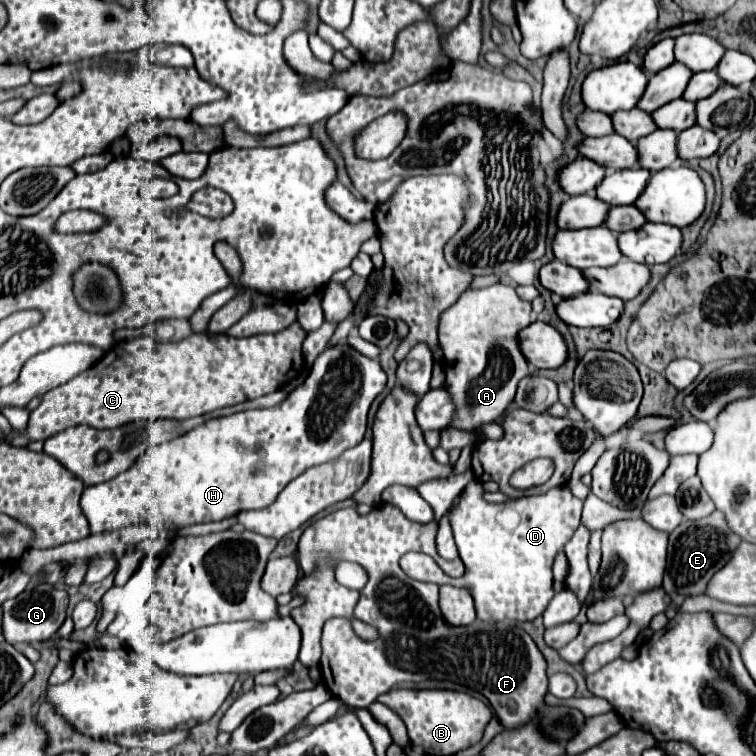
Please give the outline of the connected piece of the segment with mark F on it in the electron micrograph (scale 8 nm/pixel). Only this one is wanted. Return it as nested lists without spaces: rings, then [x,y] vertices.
[[[380,502],[374,510],[370,510],[364,516],[360,516],[354,508],[342,508],[342,510],[326,514],[324,518],[316,520],[312,526],[306,528],[306,532],[302,534],[300,544],[298,544],[298,560],[300,560],[300,568],[304,570],[304,574],[312,574],[324,562],[330,562],[332,566],[344,562],[344,560],[360,564],[368,572],[368,582],[360,592],[360,600],[356,604],[354,616],[368,622],[368,624],[374,624],[380,630],[380,638],[376,642],[366,642],[354,634],[350,620],[334,618],[332,624],[324,626],[320,668],[322,668],[322,676],[324,676],[328,688],[332,688],[334,696],[342,698],[348,706],[368,708],[380,694],[392,690],[396,686],[396,682],[448,680],[456,686],[456,690],[466,690],[466,692],[476,690],[484,698],[488,698],[488,702],[492,704],[496,716],[502,720],[506,730],[512,730],[512,728],[526,724],[538,712],[538,716],[544,718],[540,722],[540,728],[544,728],[542,732],[558,742],[568,742],[584,726],[584,714],[578,708],[562,710],[562,708],[552,708],[552,706],[544,704],[546,682],[548,682],[546,660],[544,660],[542,652],[538,650],[538,646],[534,644],[534,640],[514,622],[488,624],[486,636],[474,636],[476,630],[472,630],[470,626],[468,628],[466,626],[454,628],[454,626],[446,624],[446,620],[442,618],[442,612],[438,608],[438,586],[432,582],[416,582],[400,568],[398,560],[406,552],[416,550],[416,552],[430,554],[438,562],[438,566],[449,576],[462,576],[464,564],[460,558],[448,562],[438,554],[436,532],[438,532],[436,522],[428,522],[428,524],[412,522],[400,512],[400,508],[396,508],[394,504],[388,504],[388,502]]]

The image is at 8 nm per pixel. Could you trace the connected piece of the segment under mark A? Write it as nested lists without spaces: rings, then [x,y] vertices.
[[[494,284],[468,290],[452,308],[440,314],[440,346],[444,350],[446,388],[456,404],[452,428],[478,430],[482,424],[496,422],[512,404],[518,382],[528,376],[528,362],[518,348],[518,332],[530,324],[530,302],[522,300],[512,286]]]

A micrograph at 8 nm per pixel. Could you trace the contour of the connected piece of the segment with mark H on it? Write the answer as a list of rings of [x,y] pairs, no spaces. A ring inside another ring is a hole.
[[[344,342],[326,348],[316,358],[304,384],[290,392],[280,404],[208,420],[184,436],[148,448],[132,468],[116,478],[86,488],[80,504],[90,522],[90,534],[120,530],[132,524],[150,524],[156,532],[178,532],[188,524],[220,522],[242,510],[266,508],[298,474],[310,466],[334,460],[344,450],[360,444],[366,432],[368,408],[384,386],[386,374],[378,360],[362,356]]]

